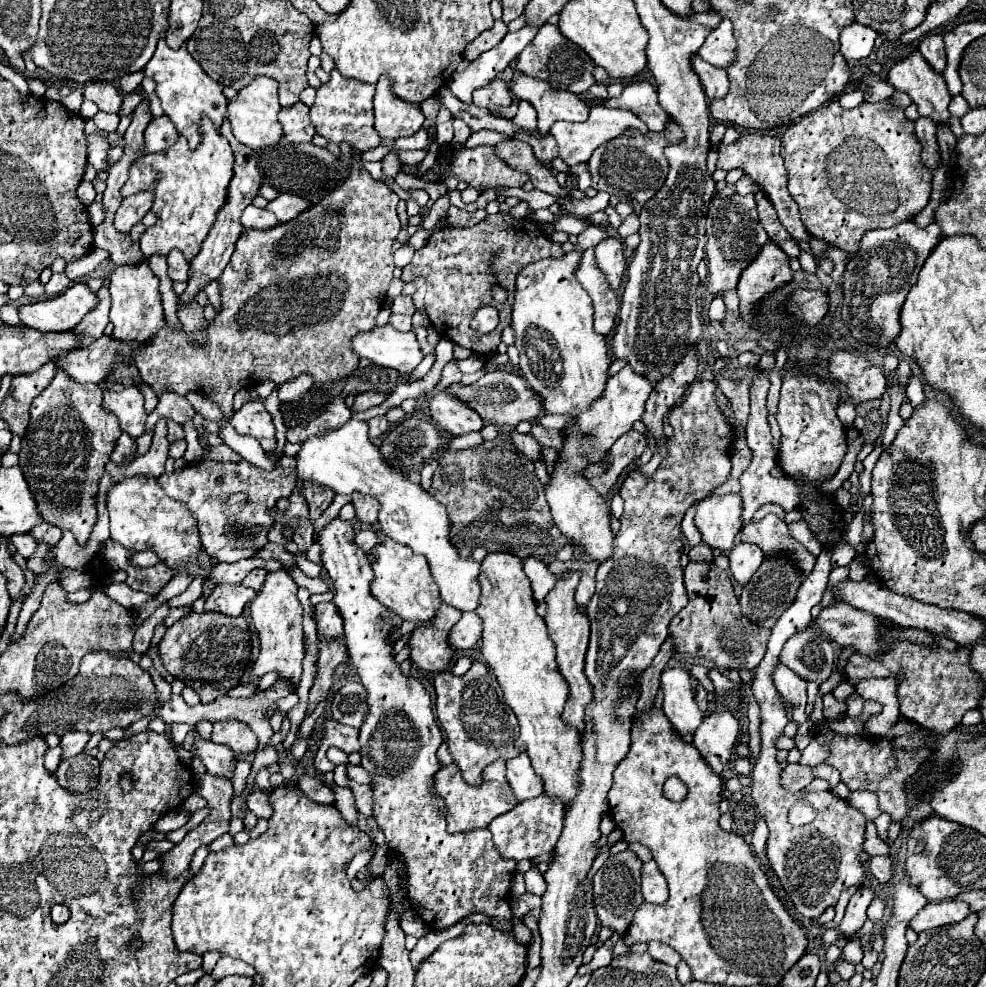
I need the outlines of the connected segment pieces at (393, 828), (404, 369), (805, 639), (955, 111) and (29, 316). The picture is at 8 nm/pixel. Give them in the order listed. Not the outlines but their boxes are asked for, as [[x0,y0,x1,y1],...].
[[314,515,516,931],[350,325,424,375],[780,627,838,683],[948,94,970,119],[18,281,96,331]]

